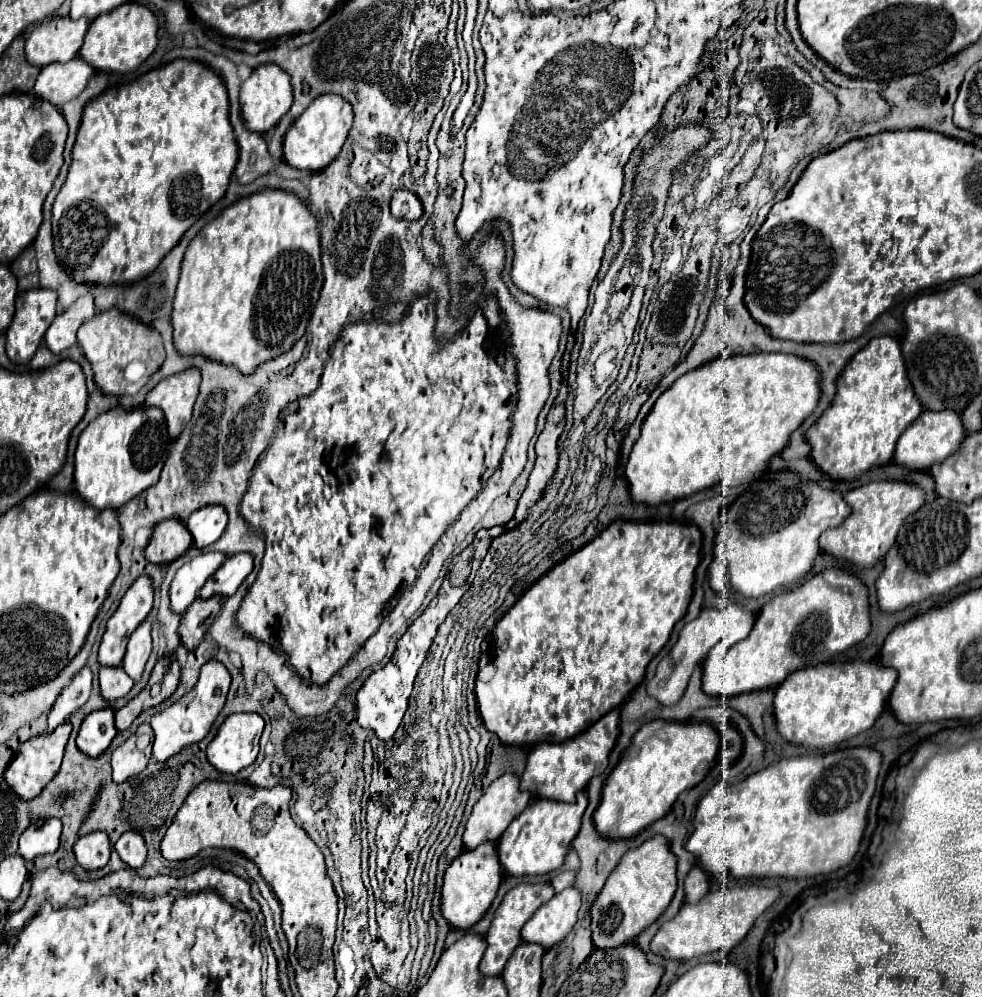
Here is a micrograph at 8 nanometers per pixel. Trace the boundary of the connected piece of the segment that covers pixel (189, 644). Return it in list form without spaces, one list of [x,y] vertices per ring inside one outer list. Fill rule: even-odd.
[[[212,596],[208,600],[196,598],[190,608],[182,614],[180,626],[178,626],[178,636],[180,642],[186,650],[194,650],[200,640],[204,638],[204,634],[208,632],[212,620],[218,616],[222,606],[222,598],[220,596]]]

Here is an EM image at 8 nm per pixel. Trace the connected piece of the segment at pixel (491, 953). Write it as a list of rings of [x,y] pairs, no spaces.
[[[518,884],[514,886],[502,900],[502,904],[496,908],[494,912],[494,920],[490,924],[490,930],[486,934],[486,942],[488,942],[488,948],[484,952],[484,958],[480,962],[480,974],[484,976],[500,976],[500,972],[504,970],[512,950],[522,942],[520,938],[520,930],[522,926],[532,918],[532,914],[542,906],[546,904],[550,898],[554,896],[554,890],[550,884]]]

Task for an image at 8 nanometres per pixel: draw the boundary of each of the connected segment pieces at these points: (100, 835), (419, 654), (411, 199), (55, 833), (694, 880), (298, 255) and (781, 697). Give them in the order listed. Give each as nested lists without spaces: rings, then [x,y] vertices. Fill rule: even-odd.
[[[92,832],[86,836],[80,836],[74,844],[76,862],[84,870],[100,870],[110,860],[110,842],[106,832]]]
[[[438,590],[436,598],[430,602],[430,606],[410,624],[410,628],[404,632],[404,636],[396,642],[396,650],[394,650],[390,662],[382,670],[372,672],[372,676],[358,690],[358,694],[356,694],[358,724],[362,728],[372,728],[380,740],[390,740],[394,736],[394,732],[398,730],[402,716],[408,708],[408,698],[414,688],[414,678],[428,656],[432,638],[436,636],[436,630],[442,624],[442,620],[448,616],[448,612],[460,602],[464,592],[466,590]]]
[[[398,188],[394,192],[390,208],[392,208],[394,218],[404,218],[404,220],[416,220],[424,212],[420,198],[414,192],[406,190],[406,188]]]
[[[48,818],[42,824],[30,824],[20,836],[18,854],[24,860],[32,860],[36,856],[56,852],[60,844],[60,832],[62,832],[62,824],[58,818]]]
[[[694,866],[684,880],[684,894],[686,894],[684,902],[696,902],[706,892],[708,892],[708,874],[700,866]]]
[[[260,190],[228,206],[190,242],[182,260],[172,310],[174,346],[182,356],[204,356],[230,364],[242,374],[252,374],[260,364],[288,352],[294,342],[302,338],[308,318],[318,302],[320,288],[322,264],[316,218],[296,194],[284,190]],[[298,310],[304,310],[304,320],[294,320]]]
[[[824,662],[812,666],[812,668],[802,668],[792,672],[784,684],[778,686],[776,696],[774,696],[774,720],[776,720],[776,730],[780,736],[796,746],[806,746],[806,748],[828,748],[832,744],[844,742],[848,738],[854,738],[856,734],[872,728],[876,718],[880,716],[890,690],[896,684],[896,670],[894,668],[884,668],[878,662],[856,662],[831,663]]]

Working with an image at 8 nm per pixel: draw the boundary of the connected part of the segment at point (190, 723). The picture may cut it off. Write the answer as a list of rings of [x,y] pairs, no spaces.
[[[218,660],[206,662],[202,666],[202,672],[200,672],[196,686],[188,694],[184,694],[184,698],[166,706],[162,712],[156,712],[150,718],[150,724],[152,724],[154,734],[156,734],[154,758],[158,762],[166,762],[170,756],[178,754],[182,748],[186,748],[194,742],[200,742],[210,732],[214,720],[218,718],[220,710],[224,708],[228,688],[230,688],[230,674],[228,674],[226,666]]]

